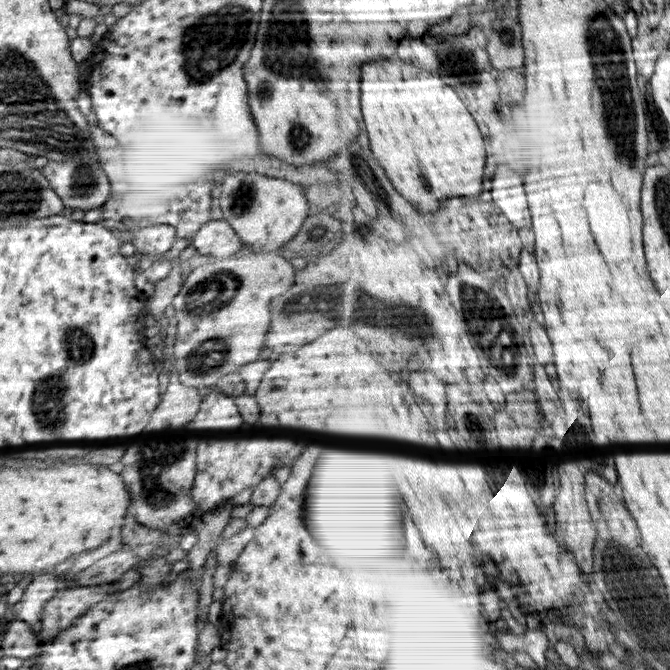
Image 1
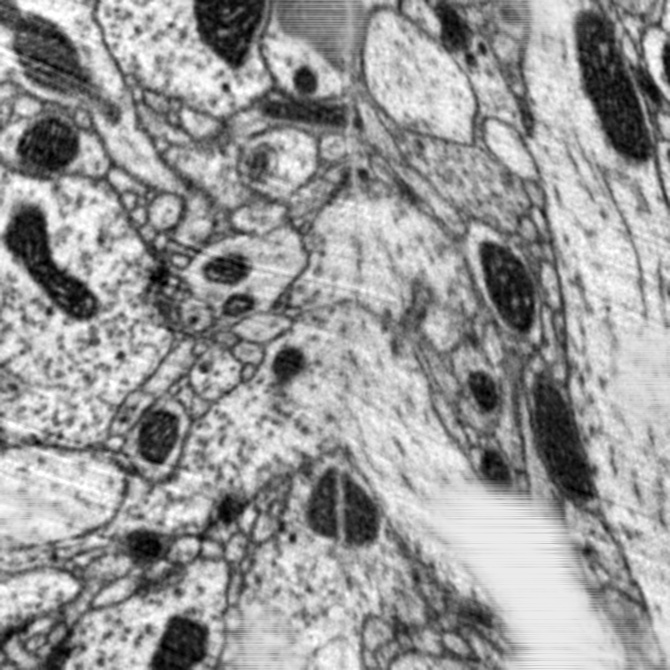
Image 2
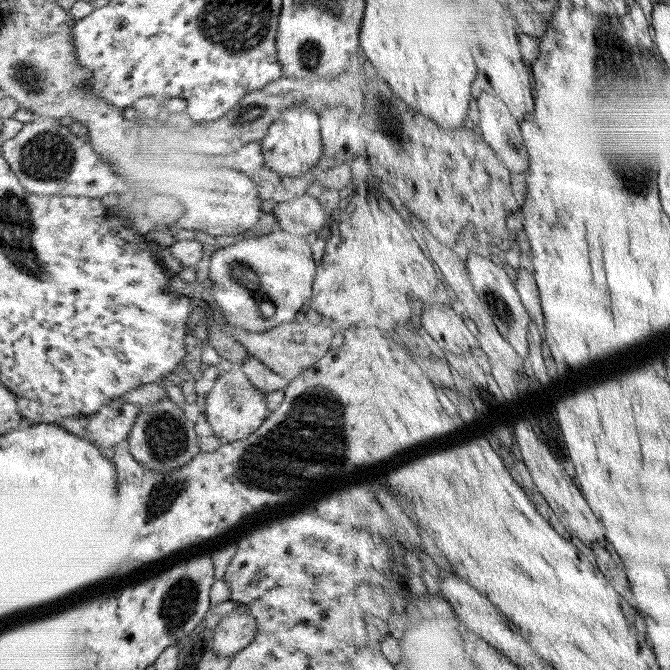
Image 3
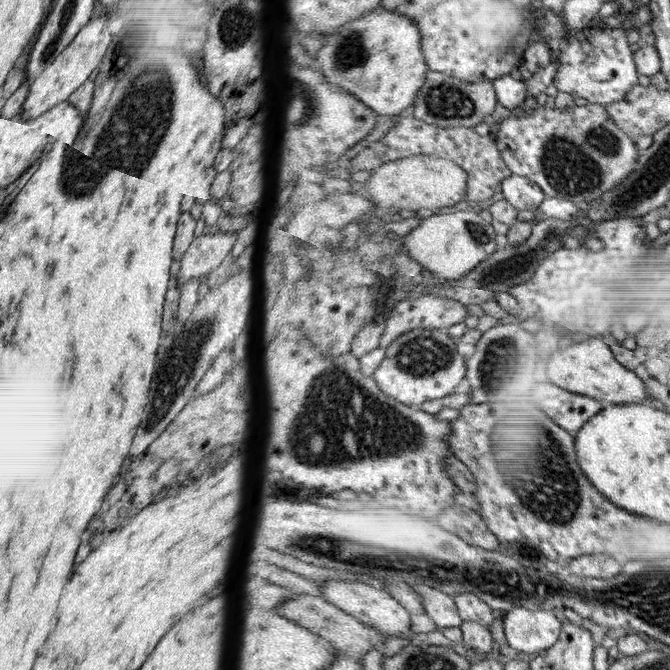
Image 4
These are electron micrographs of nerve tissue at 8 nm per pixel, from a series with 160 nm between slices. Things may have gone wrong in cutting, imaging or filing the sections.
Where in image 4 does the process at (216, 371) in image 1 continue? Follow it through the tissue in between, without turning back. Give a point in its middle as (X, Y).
(452, 246)

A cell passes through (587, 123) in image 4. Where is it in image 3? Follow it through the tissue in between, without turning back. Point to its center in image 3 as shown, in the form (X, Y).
(50, 163)

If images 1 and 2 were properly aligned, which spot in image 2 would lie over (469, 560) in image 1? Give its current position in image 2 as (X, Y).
(446, 587)

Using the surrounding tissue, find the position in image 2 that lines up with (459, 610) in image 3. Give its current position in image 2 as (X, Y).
(435, 624)

